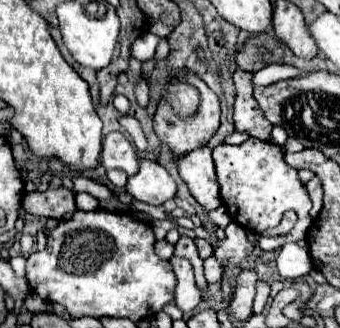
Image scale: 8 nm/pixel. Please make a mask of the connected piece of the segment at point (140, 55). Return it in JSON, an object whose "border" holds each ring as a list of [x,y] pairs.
{"border":[[[144,33],[142,37],[138,37],[138,39],[132,43],[132,57],[138,59],[138,61],[142,61],[142,63],[148,61],[148,59],[152,59],[158,43],[160,43],[160,37],[158,37],[158,35]]]}

